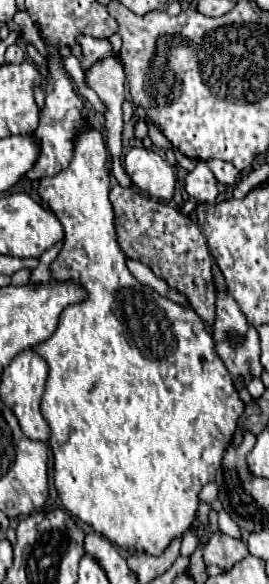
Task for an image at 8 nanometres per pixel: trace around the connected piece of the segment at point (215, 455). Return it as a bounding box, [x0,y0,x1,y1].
[34,126,244,556]

